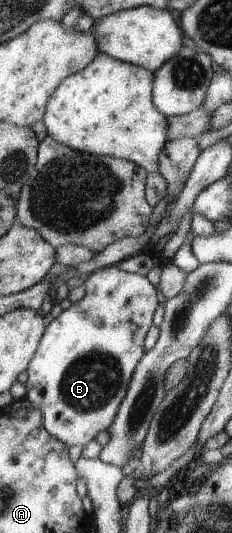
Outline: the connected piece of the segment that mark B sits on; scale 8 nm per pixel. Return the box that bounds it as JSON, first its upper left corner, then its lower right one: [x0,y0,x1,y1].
[25,265,160,447]

